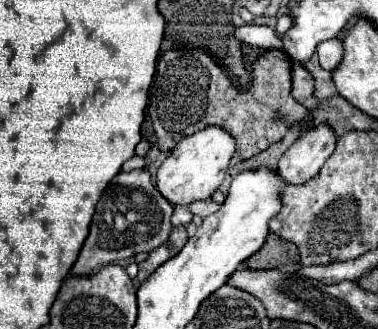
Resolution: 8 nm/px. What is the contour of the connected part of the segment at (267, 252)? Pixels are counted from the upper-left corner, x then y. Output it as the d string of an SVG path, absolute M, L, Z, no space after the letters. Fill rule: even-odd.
M269 234L265 246L257 254L253 254L253 258L245 262L245 266L263 270L263 268L277 268L277 266L285 266L293 262L299 262L297 246L293 246L293 242L283 240L277 234Z

